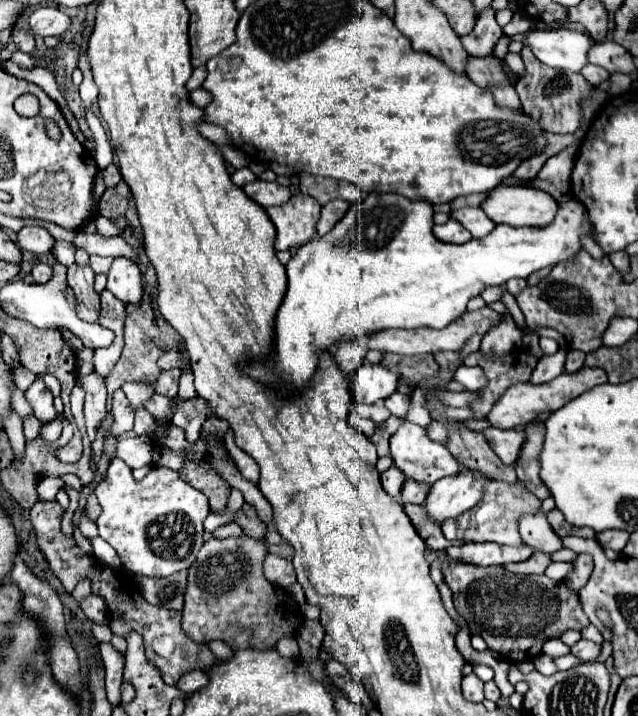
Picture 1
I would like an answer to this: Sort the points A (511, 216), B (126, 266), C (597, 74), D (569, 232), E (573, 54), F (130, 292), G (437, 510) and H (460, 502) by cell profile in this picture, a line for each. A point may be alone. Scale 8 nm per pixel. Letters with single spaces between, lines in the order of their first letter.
A
B F
C
D
E
G H

